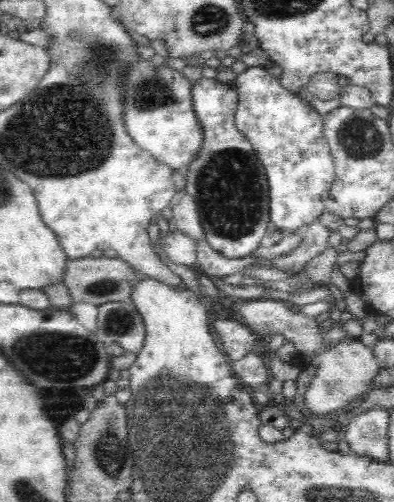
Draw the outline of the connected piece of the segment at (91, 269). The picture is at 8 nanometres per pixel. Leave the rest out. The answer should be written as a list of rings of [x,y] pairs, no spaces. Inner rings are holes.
[[[89,255],[68,262],[63,283],[69,289],[69,295],[75,303],[91,303],[99,307],[107,302],[125,302],[131,299],[135,290],[134,286],[137,286],[144,278],[144,274],[119,257],[95,258]]]

